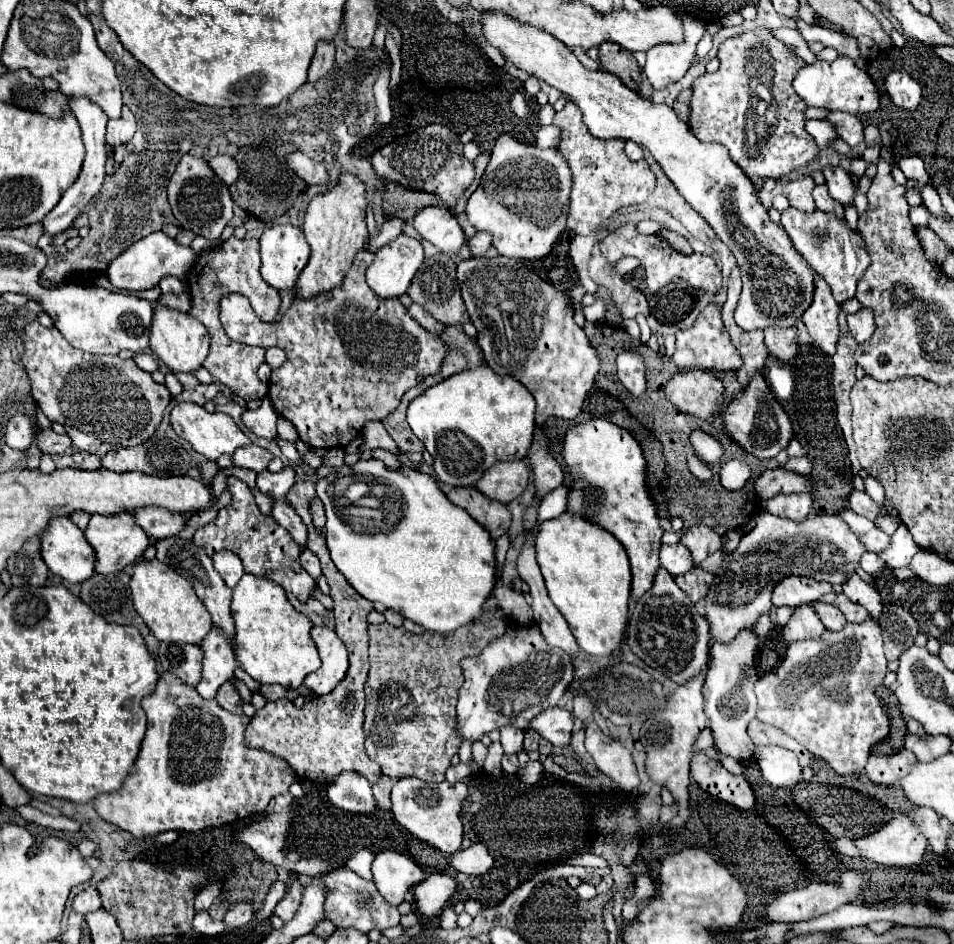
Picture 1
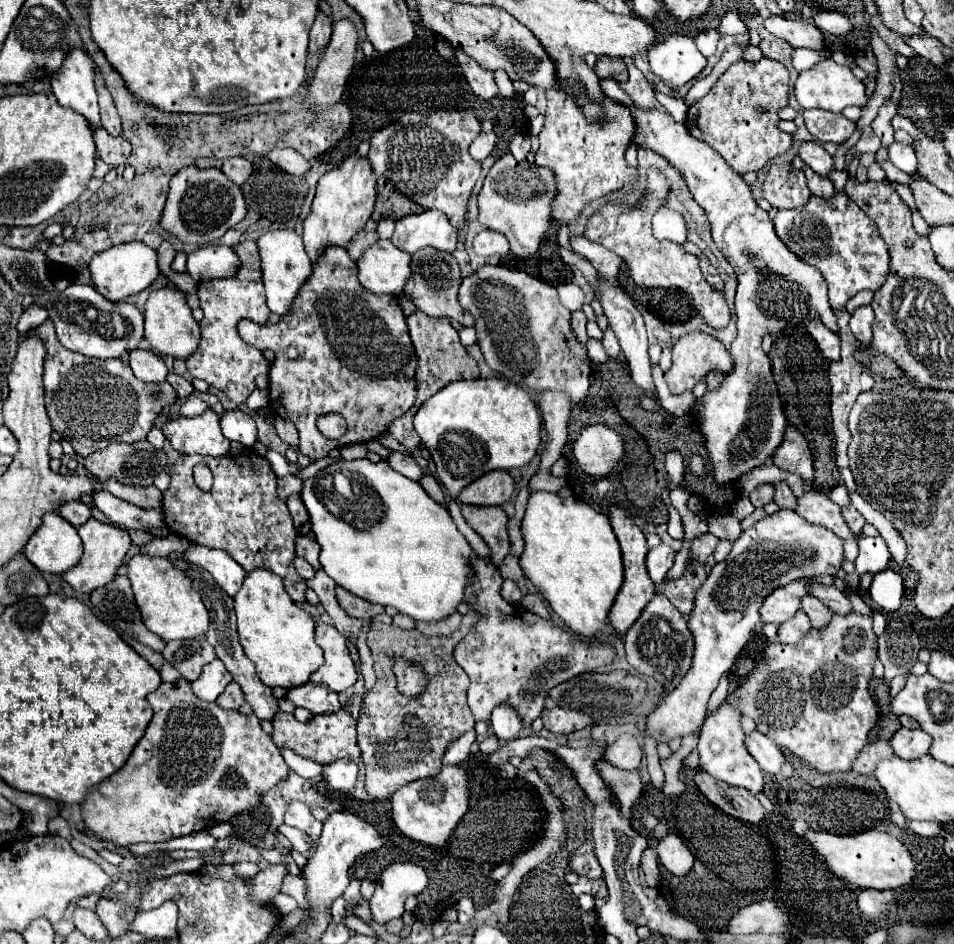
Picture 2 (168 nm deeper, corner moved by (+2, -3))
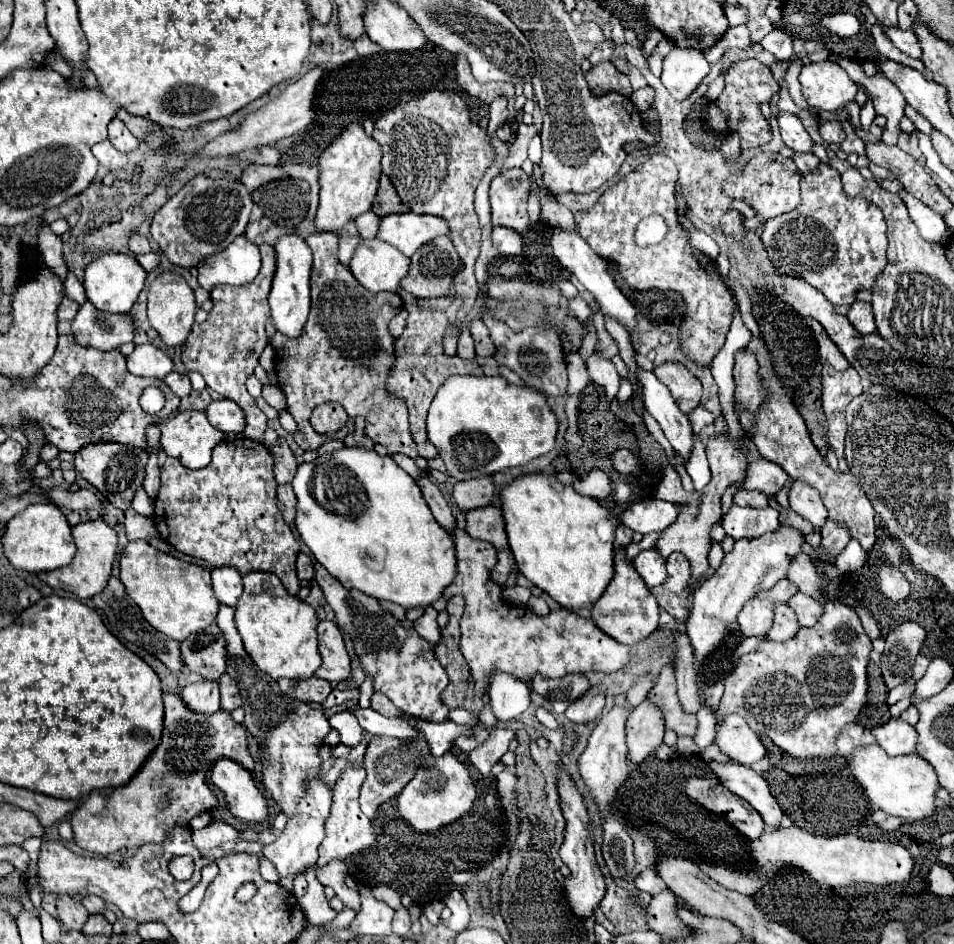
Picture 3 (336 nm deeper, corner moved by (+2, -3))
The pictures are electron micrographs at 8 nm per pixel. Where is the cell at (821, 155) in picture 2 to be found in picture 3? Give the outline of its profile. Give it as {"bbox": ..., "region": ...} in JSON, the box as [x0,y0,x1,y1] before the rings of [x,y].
{"bbox":[778,113,814,153],"region":[[[780,113],[778,115],[778,125],[780,125],[780,133],[784,143],[798,153],[812,153],[814,149],[814,141],[808,135],[808,131],[804,129],[804,125],[800,123],[800,119],[792,113]]]}

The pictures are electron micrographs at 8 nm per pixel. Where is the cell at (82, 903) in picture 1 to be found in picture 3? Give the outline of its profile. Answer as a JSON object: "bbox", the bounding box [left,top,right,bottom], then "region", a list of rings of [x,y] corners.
{"bbox":[82,895,104,913],"region":[[[90,895],[90,897],[84,897],[82,899],[82,905],[90,911],[90,913],[102,913],[104,911],[104,901],[96,895]]]}

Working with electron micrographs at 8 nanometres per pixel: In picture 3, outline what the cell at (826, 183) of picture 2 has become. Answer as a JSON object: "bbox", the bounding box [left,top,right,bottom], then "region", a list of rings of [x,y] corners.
{"bbox":[792,153,820,175],"region":[[[794,153],[792,159],[794,159],[794,163],[796,163],[800,175],[816,173],[816,167],[820,165],[820,159],[818,159],[814,153],[806,153],[806,155],[802,155],[802,153]]]}

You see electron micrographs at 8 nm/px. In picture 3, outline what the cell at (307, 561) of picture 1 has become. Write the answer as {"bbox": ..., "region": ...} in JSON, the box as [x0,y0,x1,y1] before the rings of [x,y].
{"bbox":[296,553,314,579],"region":[[[300,553],[296,559],[296,569],[298,569],[298,579],[314,579],[314,567],[312,567],[312,559],[306,553]]]}

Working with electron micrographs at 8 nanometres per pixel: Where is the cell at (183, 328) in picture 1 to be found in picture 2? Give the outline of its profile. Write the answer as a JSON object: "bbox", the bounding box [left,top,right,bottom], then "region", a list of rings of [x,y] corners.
{"bbox":[146,287,200,359],"region":[[[162,287],[150,293],[146,301],[146,341],[152,345],[152,349],[160,355],[170,355],[170,357],[180,357],[186,359],[194,353],[196,345],[200,343],[200,329],[196,319],[192,317],[192,309],[186,303],[186,295],[178,289],[172,287]]]}

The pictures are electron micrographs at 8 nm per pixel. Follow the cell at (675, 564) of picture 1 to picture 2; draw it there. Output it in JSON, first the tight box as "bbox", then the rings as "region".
{"bbox":[646,543,676,583],"region":[[[660,543],[658,547],[648,551],[646,569],[648,569],[648,575],[654,583],[660,583],[666,579],[666,573],[674,563],[674,555],[676,555],[676,551],[664,543]]]}

